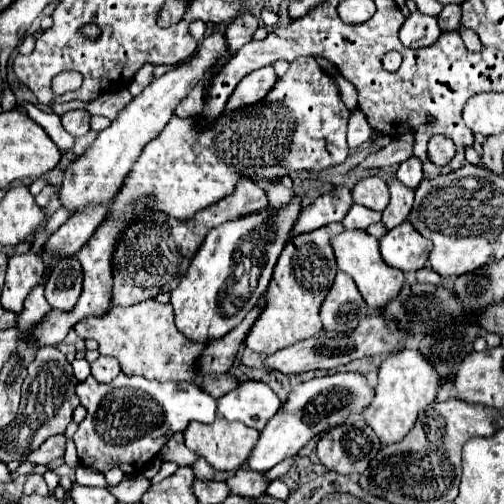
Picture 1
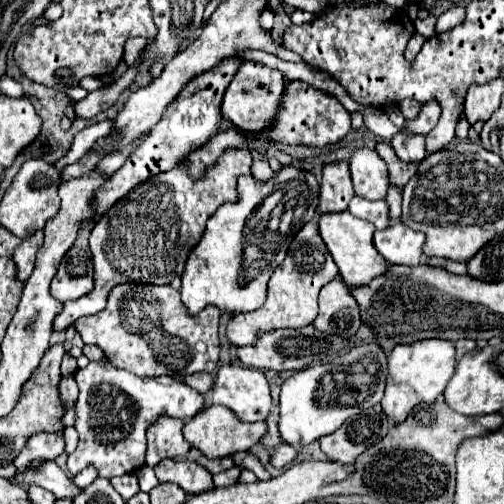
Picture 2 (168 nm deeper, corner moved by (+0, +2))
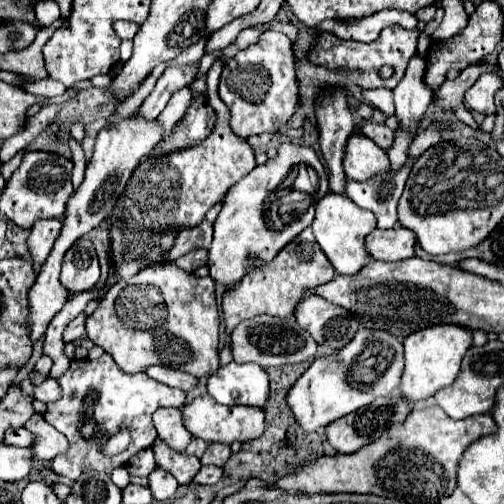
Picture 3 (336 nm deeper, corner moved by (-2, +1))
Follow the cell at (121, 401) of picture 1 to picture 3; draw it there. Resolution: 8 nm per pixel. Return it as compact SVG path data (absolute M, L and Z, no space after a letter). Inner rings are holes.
M102 354L98 360L70 360L70 368L66 374L58 378L62 388L62 398L46 404L44 420L52 424L58 432L68 438L68 450L50 460L50 468L70 480L78 480L82 470L98 470L112 474L114 468L124 466L130 456L136 452L150 448L156 438L156 428L152 424L152 414L162 406L182 408L186 404L186 394L182 390L170 388L158 380L152 380L144 372L128 374L122 372L120 366L110 358L110 354ZM120 426L128 426L132 432L132 440L128 448L116 456L104 456L98 446L112 436Z

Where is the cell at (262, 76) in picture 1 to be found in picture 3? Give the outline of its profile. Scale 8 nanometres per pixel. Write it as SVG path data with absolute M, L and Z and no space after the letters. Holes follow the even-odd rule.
M266 30L258 44L240 50L224 64L220 76L220 98L230 108L230 128L236 136L248 138L254 134L278 132L302 106L292 40L282 32Z

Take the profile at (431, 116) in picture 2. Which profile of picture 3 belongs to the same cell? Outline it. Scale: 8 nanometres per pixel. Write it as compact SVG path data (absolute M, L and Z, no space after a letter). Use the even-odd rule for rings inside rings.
M478 62L478 64L470 64L466 70L460 72L460 76L456 80L446 80L442 84L442 88L436 92L438 104L446 110L452 110L456 114L458 120L462 120L464 124L468 124L474 130L480 130L478 122L474 120L474 116L464 108L464 92L476 82L476 78L482 72L498 72L498 64L488 64L488 62Z

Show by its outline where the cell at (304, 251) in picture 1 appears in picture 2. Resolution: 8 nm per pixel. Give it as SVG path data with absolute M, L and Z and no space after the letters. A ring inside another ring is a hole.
M316 223L304 225L294 241L290 243L286 259L276 267L276 271L270 277L268 283L268 299L266 303L252 311L252 313L242 313L234 315L228 323L228 339L236 347L244 347L248 343L256 343L256 335L264 335L264 331L274 331L274 329L300 329L312 325L312 319L316 319L316 297L318 291L330 283L338 275L338 267L334 265L330 251L324 247Z

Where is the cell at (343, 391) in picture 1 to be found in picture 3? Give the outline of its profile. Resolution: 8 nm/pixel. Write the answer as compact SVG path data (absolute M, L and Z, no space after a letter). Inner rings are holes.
M360 328L354 340L342 350L318 358L298 378L288 392L288 406L306 432L314 432L320 426L328 426L332 420L342 418L358 408L370 404L378 396L388 396L398 388L404 370L404 348L398 338L382 330Z

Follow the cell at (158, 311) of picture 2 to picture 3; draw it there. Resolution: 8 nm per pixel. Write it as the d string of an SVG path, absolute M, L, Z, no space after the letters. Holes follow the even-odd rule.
M174 262L154 264L154 268L142 268L142 272L130 276L130 280L118 280L104 296L98 310L92 316L88 316L86 322L88 338L96 346L102 346L114 358L114 362L118 362L118 366L126 372L144 372L144 368L148 368L150 364L164 364L180 372L188 372L196 378L210 376L220 366L219 328L220 318L214 296L214 280L210 280L210 276L200 278L194 272L186 272L178 268Z

